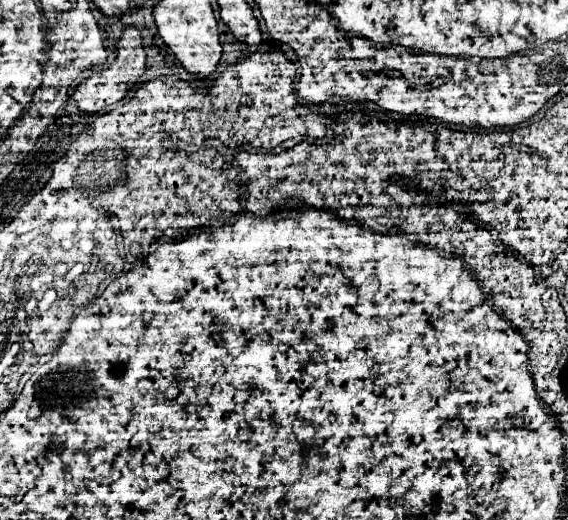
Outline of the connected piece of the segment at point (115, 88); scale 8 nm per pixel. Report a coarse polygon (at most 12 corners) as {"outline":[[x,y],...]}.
{"outline":[[125,28],[117,58],[75,88],[81,112],[117,104],[141,80],[145,50]]}

